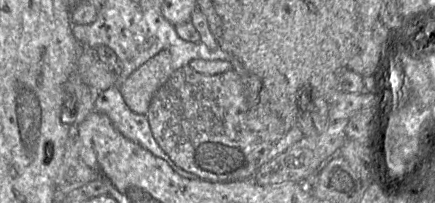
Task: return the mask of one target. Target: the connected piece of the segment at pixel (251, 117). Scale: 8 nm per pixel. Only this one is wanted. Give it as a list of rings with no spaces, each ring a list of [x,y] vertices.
[[[189,64],[175,70],[170,78],[156,91],[150,102],[146,116],[156,142],[178,167],[195,174],[203,180],[213,182],[252,179],[256,171],[262,166],[260,165],[260,158],[262,155],[294,126],[294,118],[278,117],[270,109],[269,102],[259,102],[259,99],[258,101],[248,101],[247,88],[245,88],[242,77],[234,70],[221,74],[206,75],[195,71]]]

